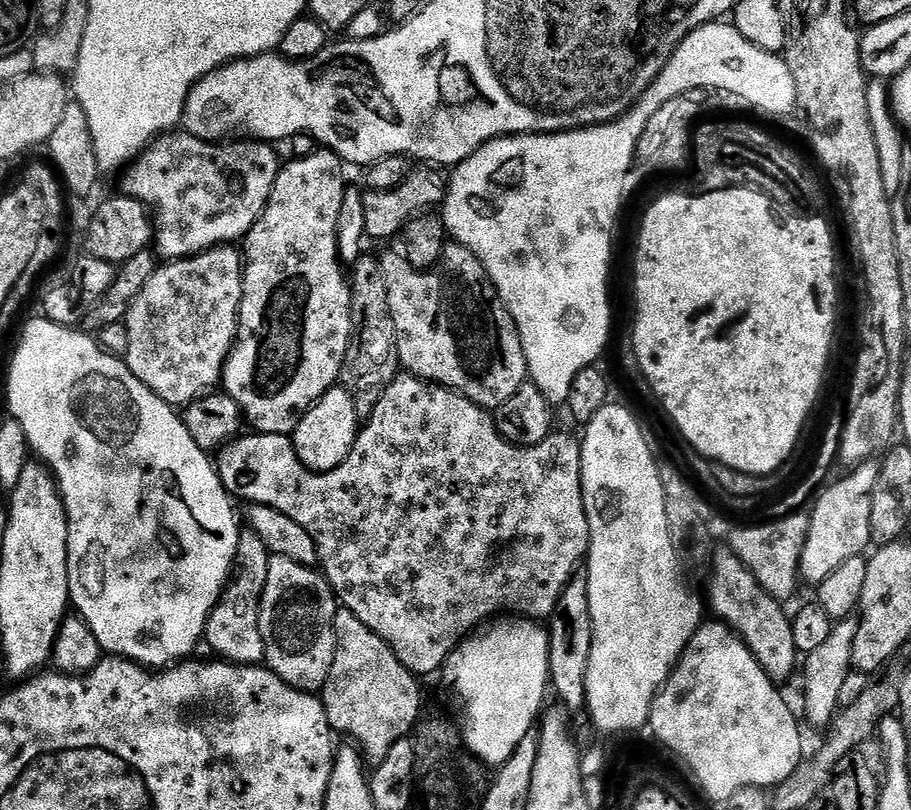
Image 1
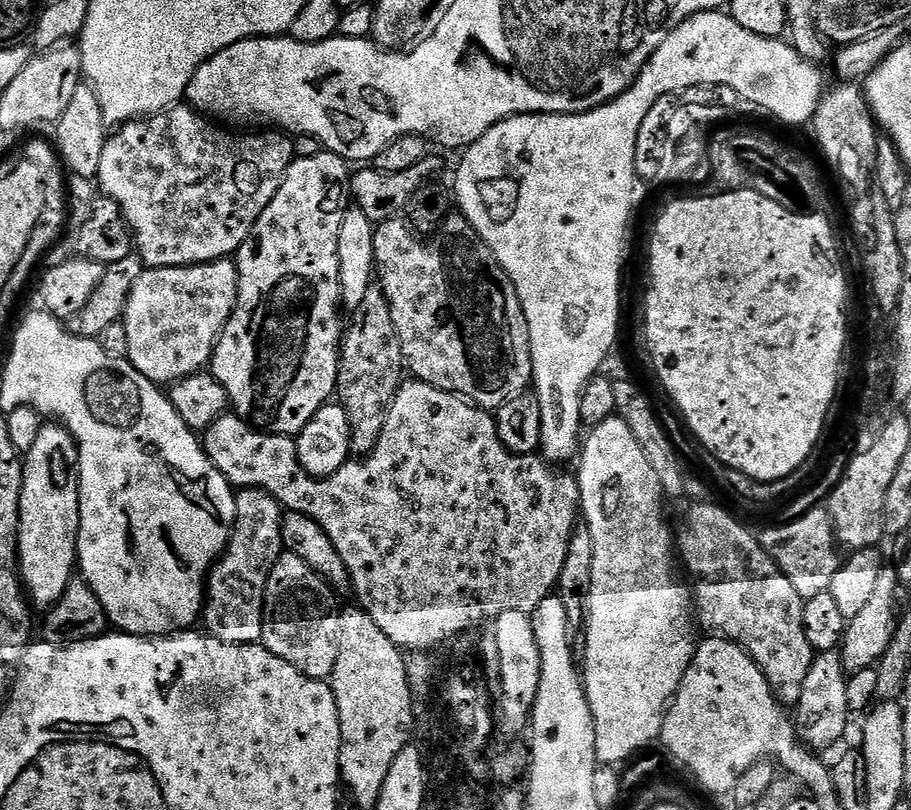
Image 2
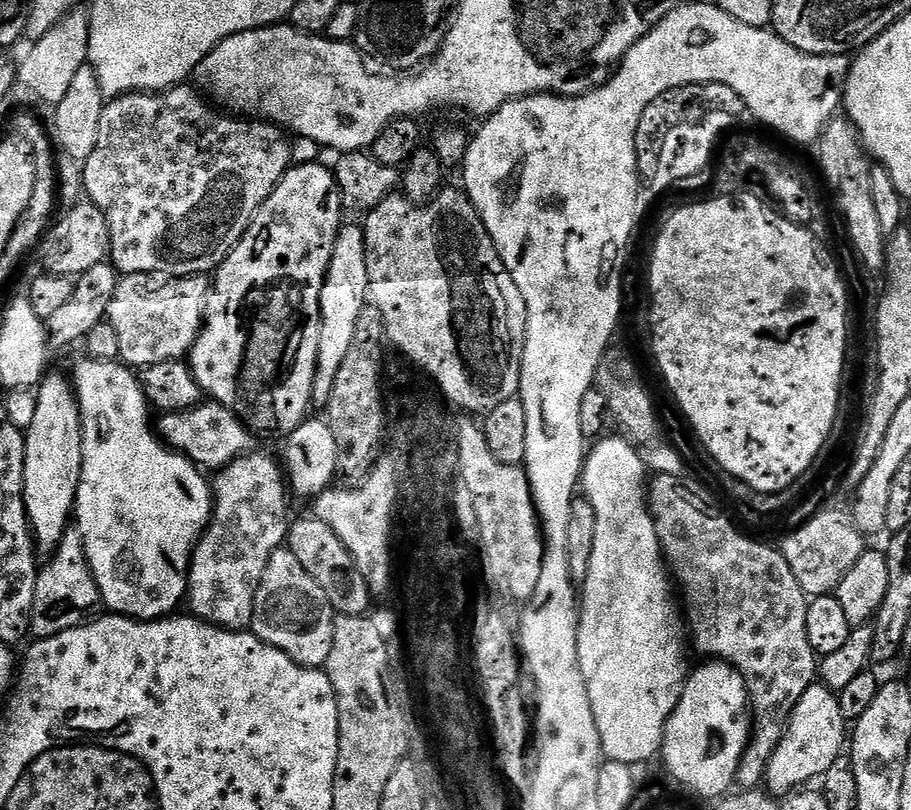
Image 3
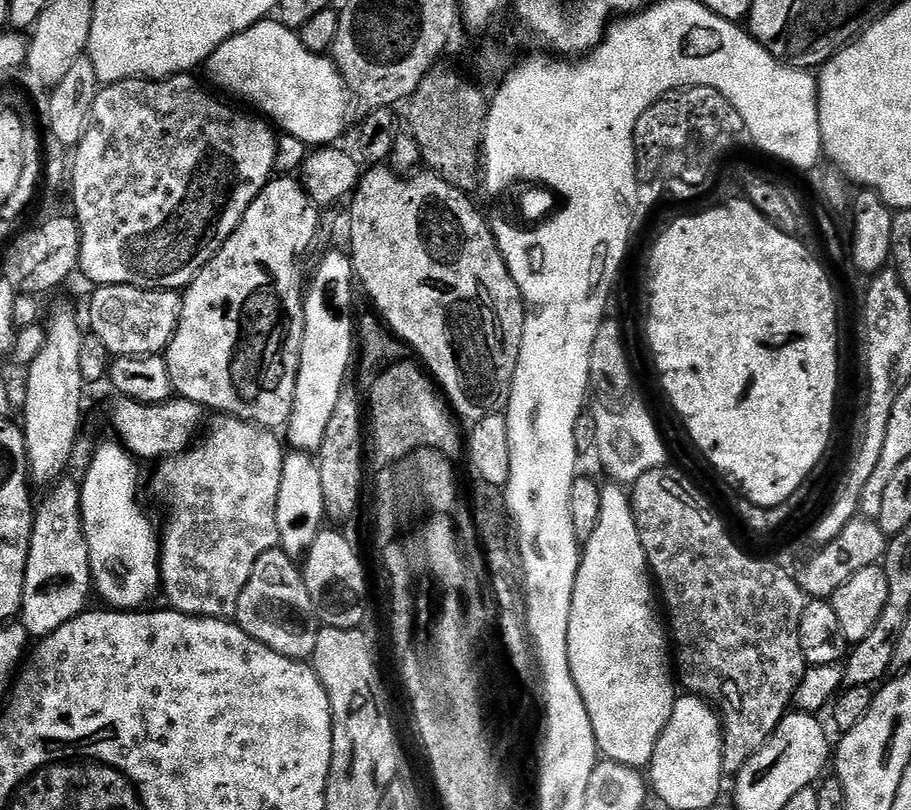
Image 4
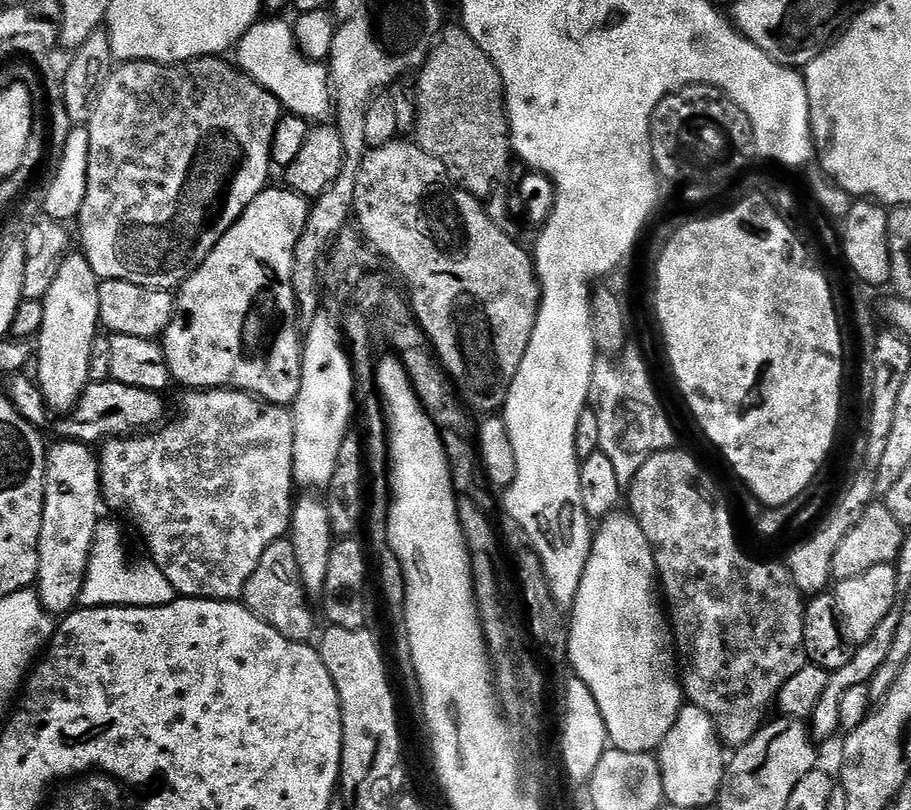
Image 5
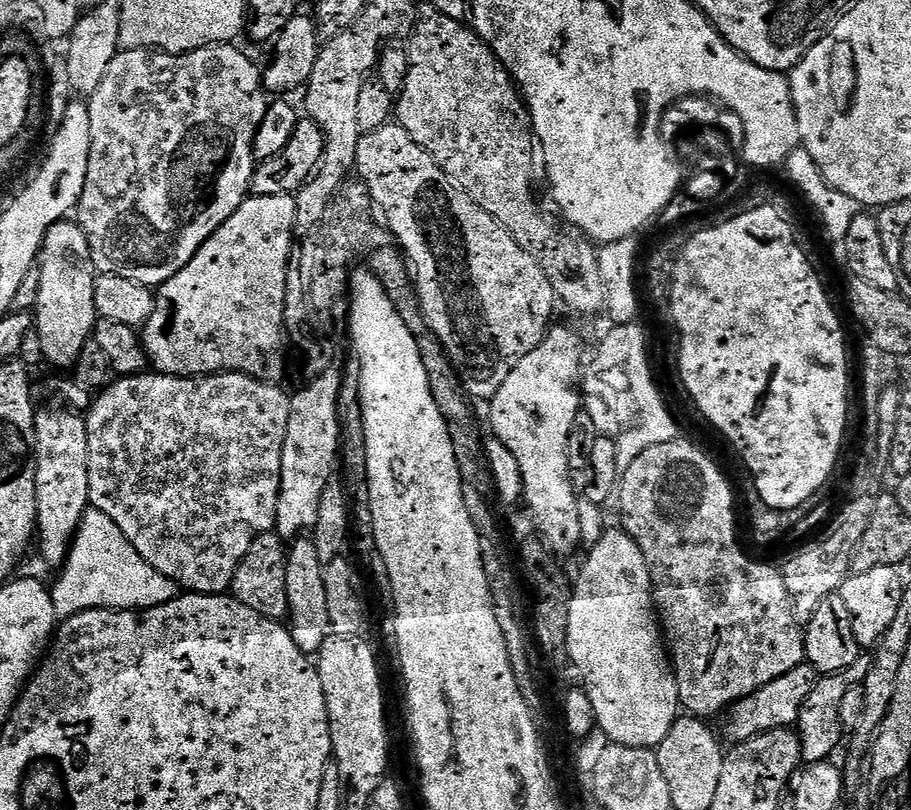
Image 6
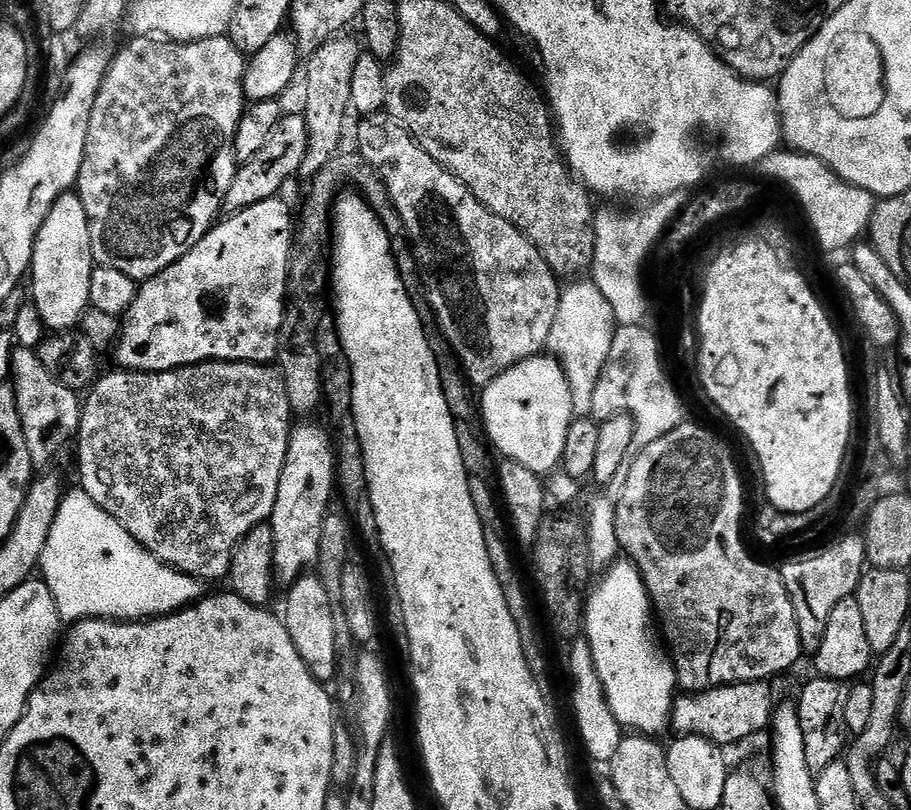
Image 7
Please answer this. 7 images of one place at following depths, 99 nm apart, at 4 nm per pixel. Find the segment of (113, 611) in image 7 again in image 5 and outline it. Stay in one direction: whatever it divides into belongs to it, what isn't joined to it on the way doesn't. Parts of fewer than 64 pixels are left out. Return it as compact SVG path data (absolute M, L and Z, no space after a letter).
M101 522L96 526L96 537L88 558L88 569L84 574L84 585L80 590L79 603L85 608L123 606L125 608L153 608L166 606L177 599L174 586L162 574L157 564L131 564L124 549L124 538L116 524Z

